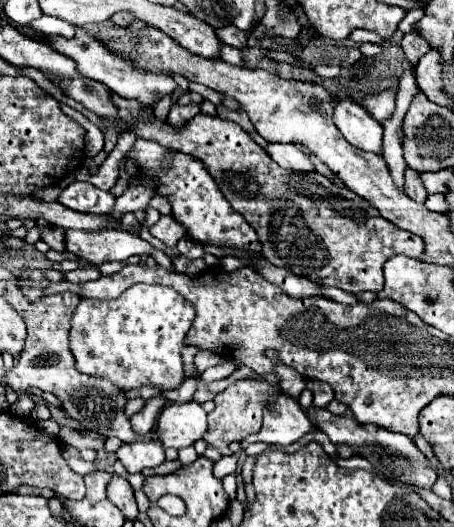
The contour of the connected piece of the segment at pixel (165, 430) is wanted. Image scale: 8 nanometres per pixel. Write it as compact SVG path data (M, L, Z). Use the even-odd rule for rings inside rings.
M168 403L156 423L156 435L164 449L182 449L194 445L206 433L206 411L200 403Z

